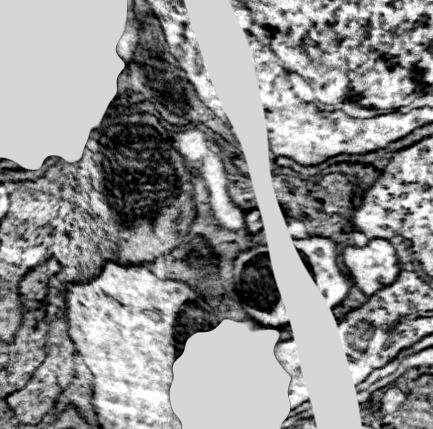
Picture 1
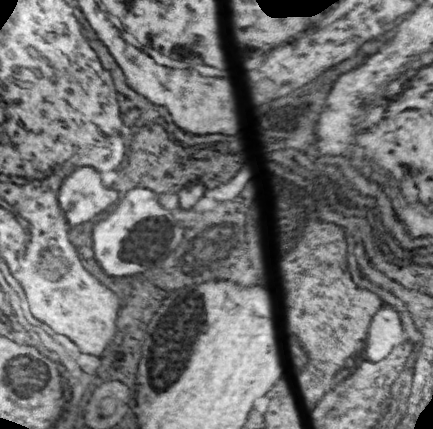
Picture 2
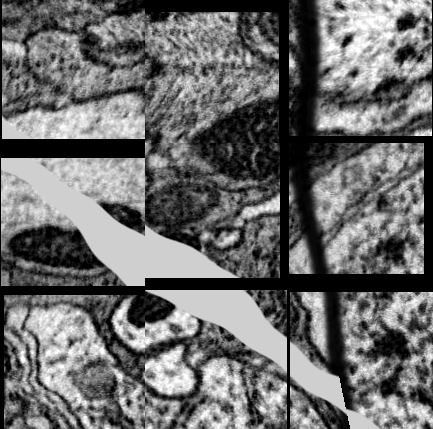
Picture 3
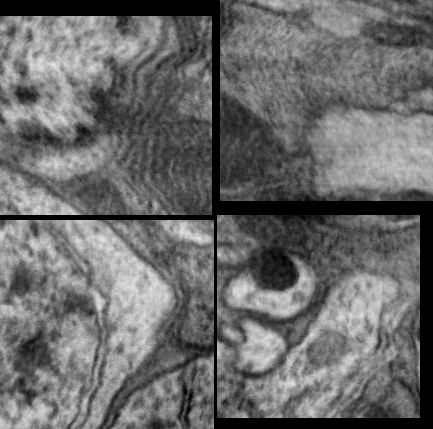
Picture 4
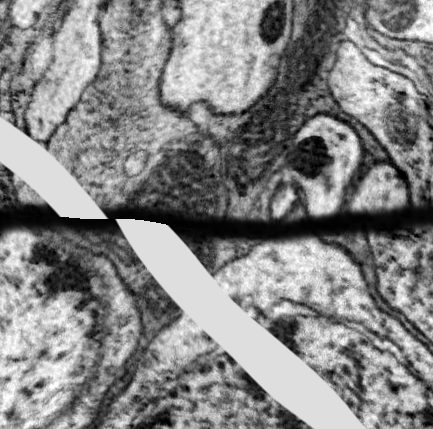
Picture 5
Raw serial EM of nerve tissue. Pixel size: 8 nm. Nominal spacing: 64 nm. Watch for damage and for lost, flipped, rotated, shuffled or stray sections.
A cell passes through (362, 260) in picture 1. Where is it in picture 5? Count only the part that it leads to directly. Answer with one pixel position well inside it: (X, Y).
(385, 191)

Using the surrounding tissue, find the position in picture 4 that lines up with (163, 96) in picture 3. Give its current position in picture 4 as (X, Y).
(291, 88)

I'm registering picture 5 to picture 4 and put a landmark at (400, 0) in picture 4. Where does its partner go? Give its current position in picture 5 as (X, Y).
(63, 0)

